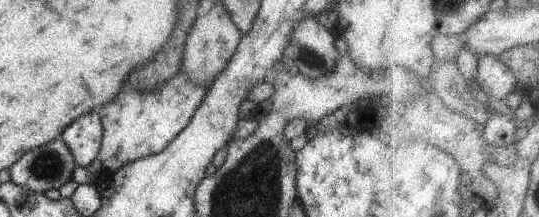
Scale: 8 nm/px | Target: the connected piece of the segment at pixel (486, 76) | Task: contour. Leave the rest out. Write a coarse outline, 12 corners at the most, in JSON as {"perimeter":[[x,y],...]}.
{"perimeter":[[479,54],[485,97],[506,100],[519,80],[500,57]]}

